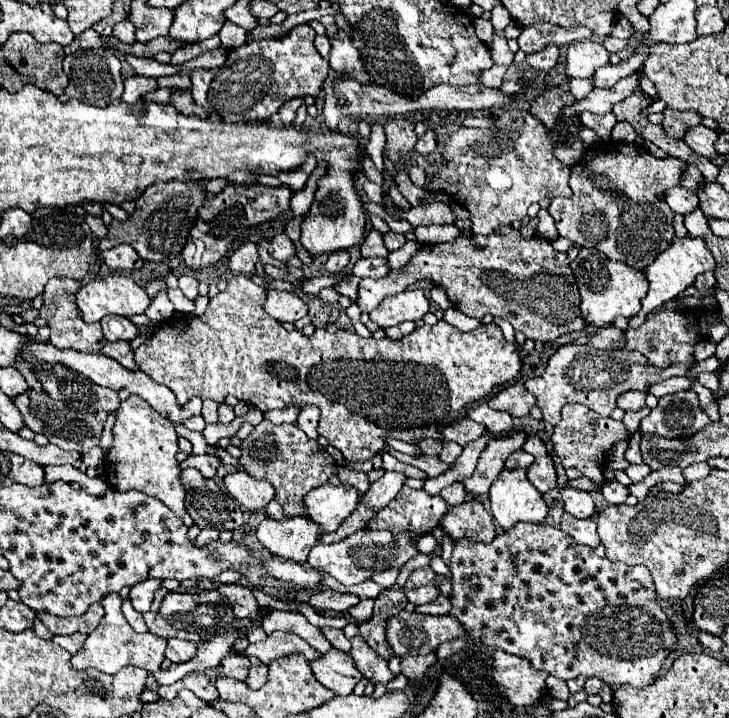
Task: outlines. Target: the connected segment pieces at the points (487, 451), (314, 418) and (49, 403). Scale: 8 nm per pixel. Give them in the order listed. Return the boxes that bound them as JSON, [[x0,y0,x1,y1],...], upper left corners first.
[[464,432,526,494],[298,406,320,440],[14,390,106,454]]

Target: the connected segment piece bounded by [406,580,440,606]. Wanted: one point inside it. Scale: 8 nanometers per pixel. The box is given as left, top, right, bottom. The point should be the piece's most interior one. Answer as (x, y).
(427, 593)

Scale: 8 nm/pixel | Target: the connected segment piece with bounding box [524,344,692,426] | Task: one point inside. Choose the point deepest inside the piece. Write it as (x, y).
(575, 373)

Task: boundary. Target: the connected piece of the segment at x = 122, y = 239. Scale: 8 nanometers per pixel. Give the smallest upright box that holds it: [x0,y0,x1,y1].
[100,182,206,262]

